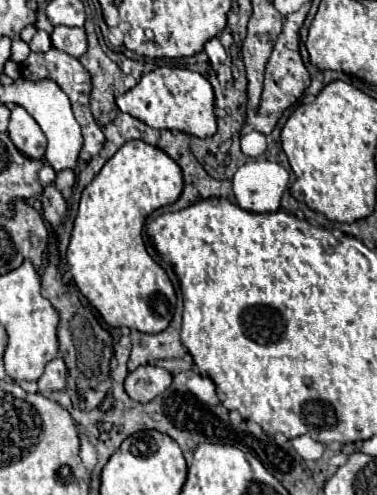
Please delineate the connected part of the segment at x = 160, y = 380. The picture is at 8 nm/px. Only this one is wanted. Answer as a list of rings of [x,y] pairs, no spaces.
[[[141,366],[125,380],[125,390],[135,402],[147,404],[171,386],[171,374],[159,366]]]

